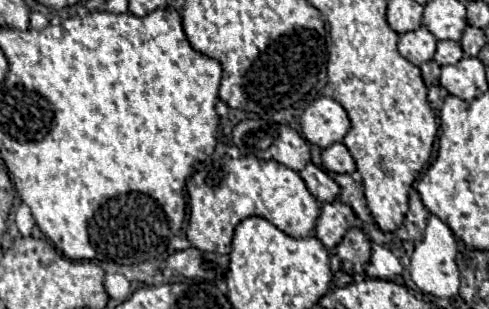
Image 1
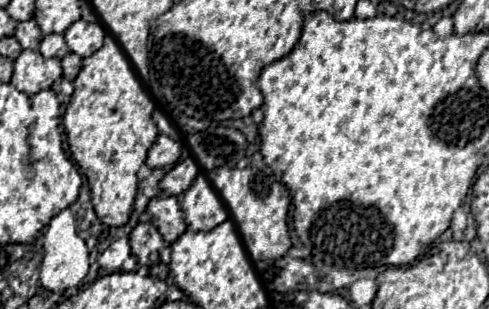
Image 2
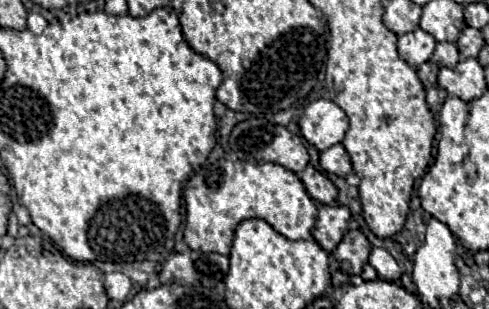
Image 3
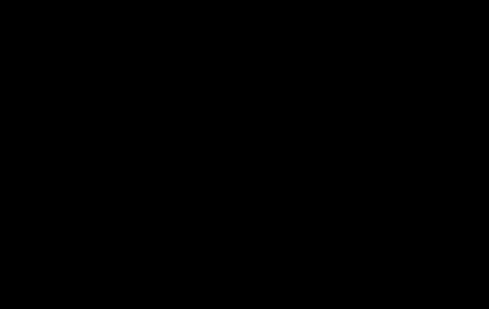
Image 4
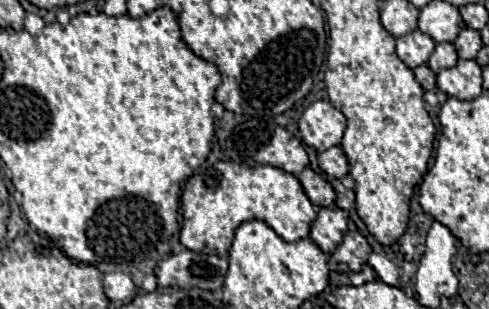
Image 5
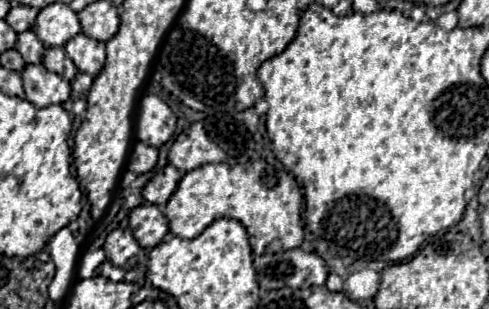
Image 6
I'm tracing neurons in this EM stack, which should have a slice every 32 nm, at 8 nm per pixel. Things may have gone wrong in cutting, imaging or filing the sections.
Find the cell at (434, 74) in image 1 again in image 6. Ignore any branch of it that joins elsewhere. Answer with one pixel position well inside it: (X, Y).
(80, 86)

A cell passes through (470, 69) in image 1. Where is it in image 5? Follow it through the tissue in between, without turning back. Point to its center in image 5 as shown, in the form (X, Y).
(464, 82)

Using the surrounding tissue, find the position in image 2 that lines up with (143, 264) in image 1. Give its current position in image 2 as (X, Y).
(336, 270)

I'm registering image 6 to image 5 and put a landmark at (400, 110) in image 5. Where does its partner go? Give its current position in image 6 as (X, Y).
(109, 117)

